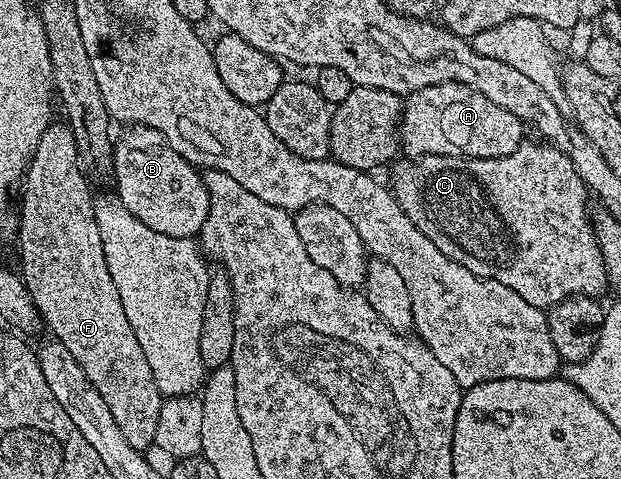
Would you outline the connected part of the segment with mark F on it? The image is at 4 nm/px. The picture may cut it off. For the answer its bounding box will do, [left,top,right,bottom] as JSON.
[16,121,164,452]

